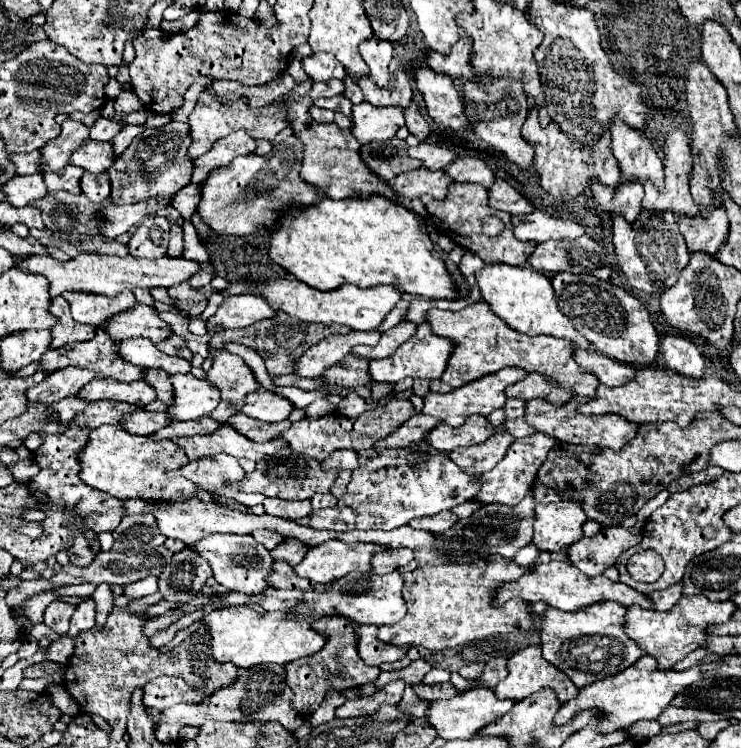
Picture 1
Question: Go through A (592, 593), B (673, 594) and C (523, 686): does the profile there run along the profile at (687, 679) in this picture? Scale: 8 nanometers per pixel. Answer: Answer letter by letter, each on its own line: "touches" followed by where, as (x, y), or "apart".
A: apart
B: apart
C: touches (572, 696)

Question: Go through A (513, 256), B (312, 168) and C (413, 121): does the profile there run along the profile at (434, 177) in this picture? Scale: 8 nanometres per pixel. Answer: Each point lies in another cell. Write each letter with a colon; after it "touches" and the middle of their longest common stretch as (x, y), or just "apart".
A: touches (437, 198)
B: touches (394, 191)
C: apart

